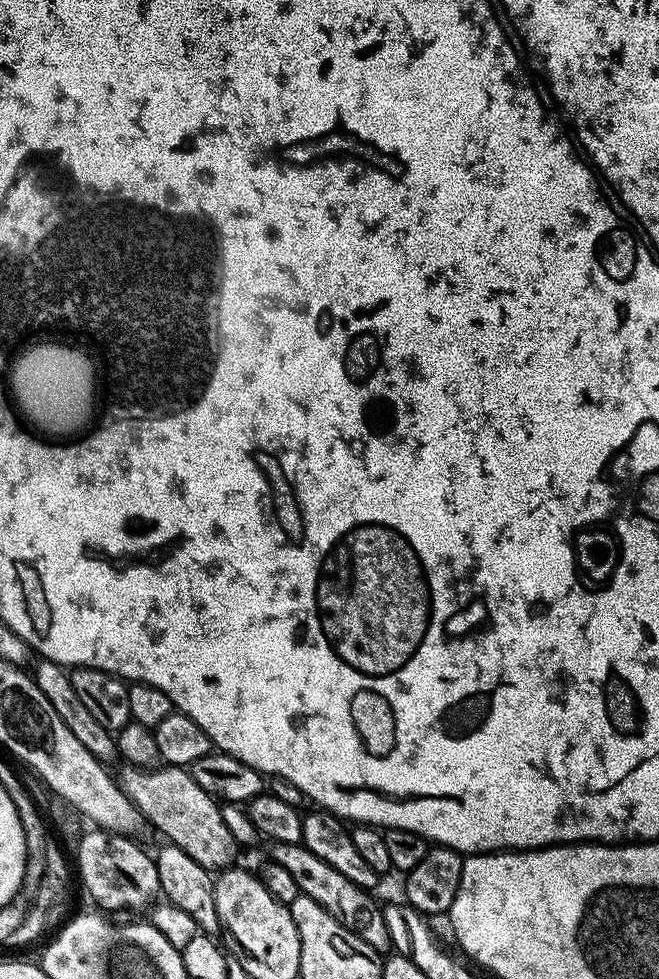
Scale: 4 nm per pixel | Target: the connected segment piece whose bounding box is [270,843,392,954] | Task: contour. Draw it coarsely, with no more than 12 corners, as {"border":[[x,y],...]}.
{"border":[[273,843],[271,859],[301,893],[379,953],[392,938],[384,908],[303,843]]}

